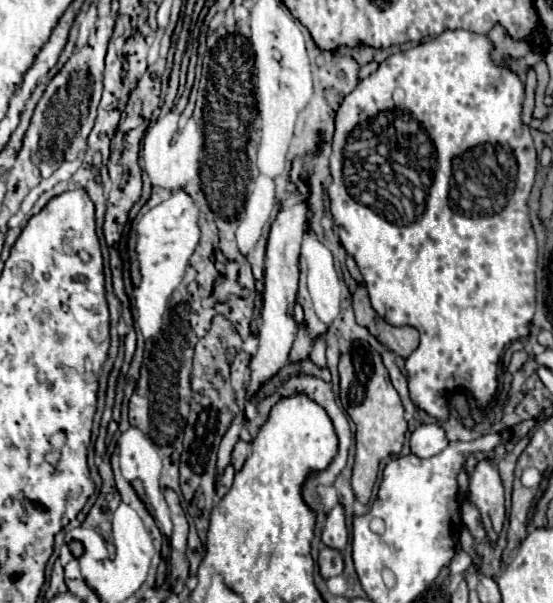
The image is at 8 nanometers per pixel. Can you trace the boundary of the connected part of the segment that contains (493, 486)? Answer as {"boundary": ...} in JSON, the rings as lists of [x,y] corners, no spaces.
{"boundary":[[[480,462],[470,478],[470,500],[480,510],[486,536],[494,544],[504,524],[504,488],[492,462]]]}

